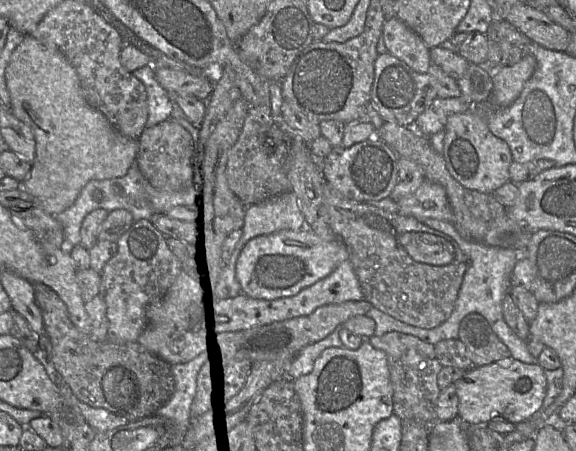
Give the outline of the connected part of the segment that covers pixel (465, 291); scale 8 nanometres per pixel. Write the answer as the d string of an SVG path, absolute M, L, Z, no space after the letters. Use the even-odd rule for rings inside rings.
M425 219L423 223L434 230L440 231L452 237L467 258L467 270L464 274L453 312L450 317L438 327L433 329L424 329L401 322L373 307L367 312L366 316L372 318L376 323L375 335L383 336L389 332L401 332L415 336L426 343L436 345L442 340L457 339L459 337L461 321L468 314L477 313L481 314L488 321L494 333L509 349L513 359L527 364L538 363L537 358L532 356L529 352L527 348L527 341L520 339L511 330L503 316L503 299L508 294L508 291L512 286L513 270L515 264L521 256L521 253L512 249L492 247L466 240L459 234L455 226L450 222L437 219Z

